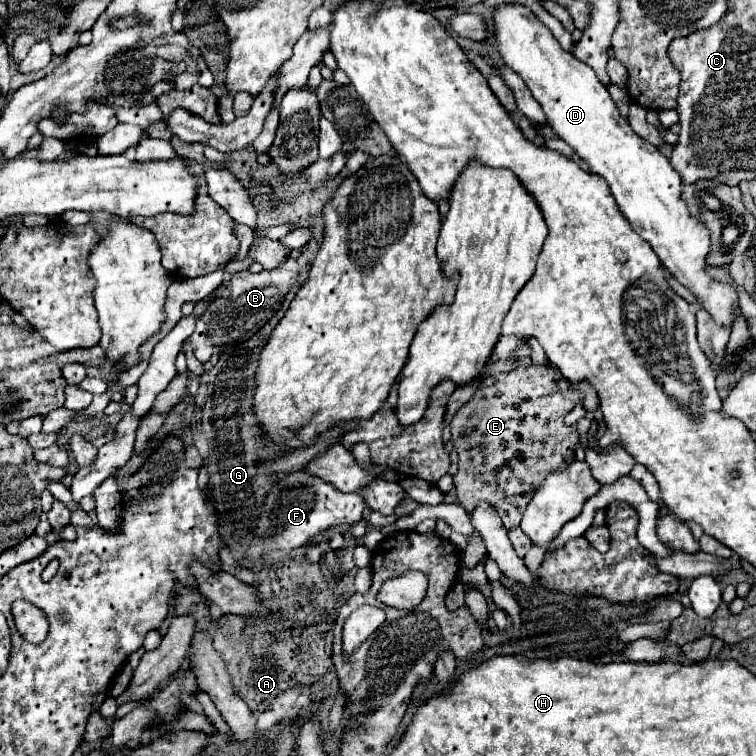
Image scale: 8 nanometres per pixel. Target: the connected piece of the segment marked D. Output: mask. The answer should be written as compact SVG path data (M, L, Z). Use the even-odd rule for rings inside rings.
M501 3L493 13L493 37L501 59L505 61L505 65L497 65L493 69L513 91L519 113L523 113L531 123L549 123L555 133L587 161L591 173L601 175L607 181L621 213L653 247L671 275L701 297L701 307L717 321L731 325L735 319L737 293L735 289L713 281L703 271L707 265L705 257L709 253L709 233L699 221L689 217L681 199L681 177L675 169L671 169L669 159L663 157L655 145L633 133L627 117L621 115L617 103L611 99L607 87L597 79L595 71L589 65L583 65L573 53L561 49L551 31L529 7L521 3Z

